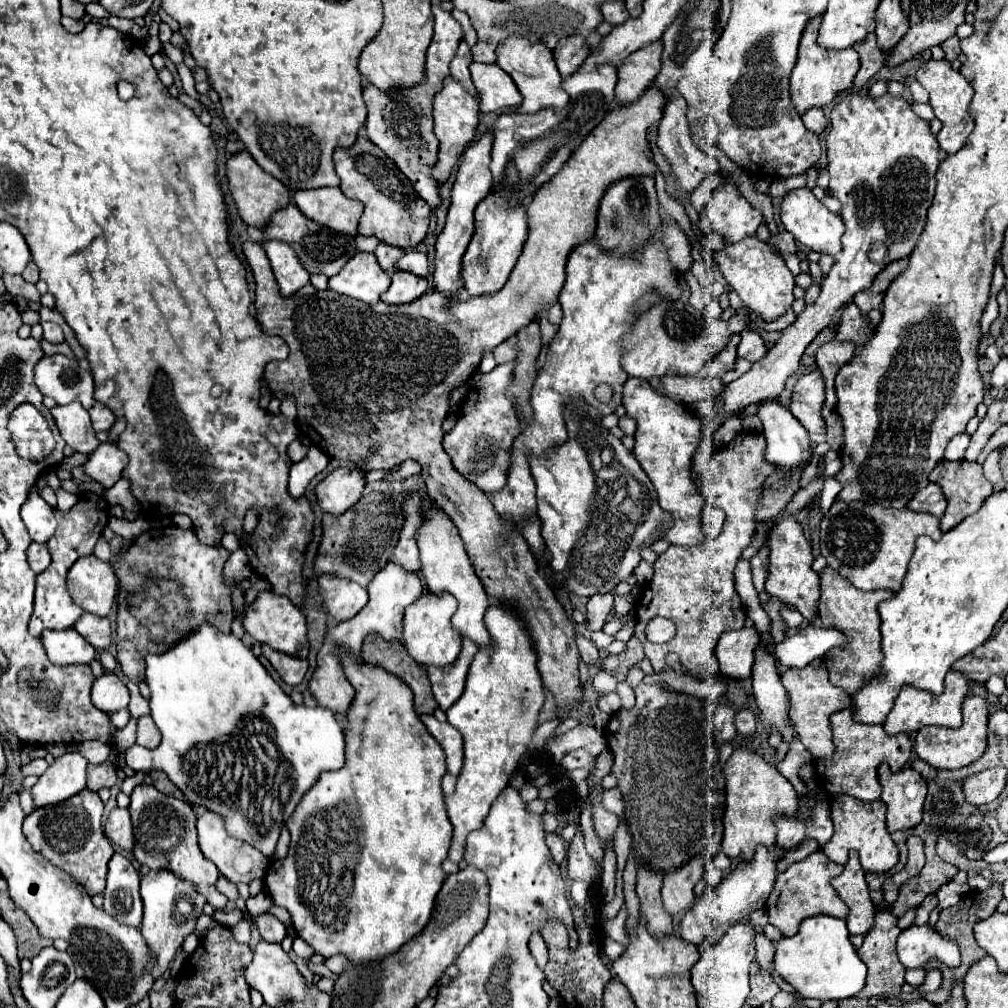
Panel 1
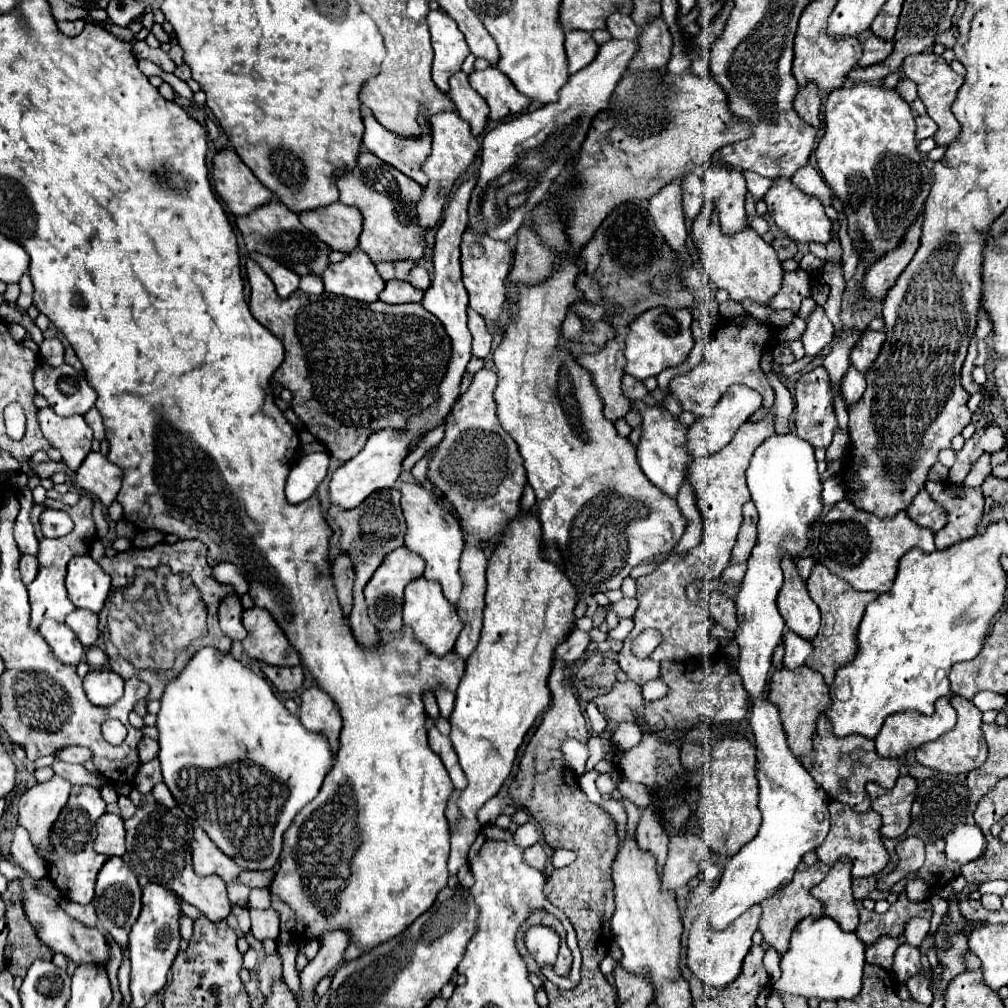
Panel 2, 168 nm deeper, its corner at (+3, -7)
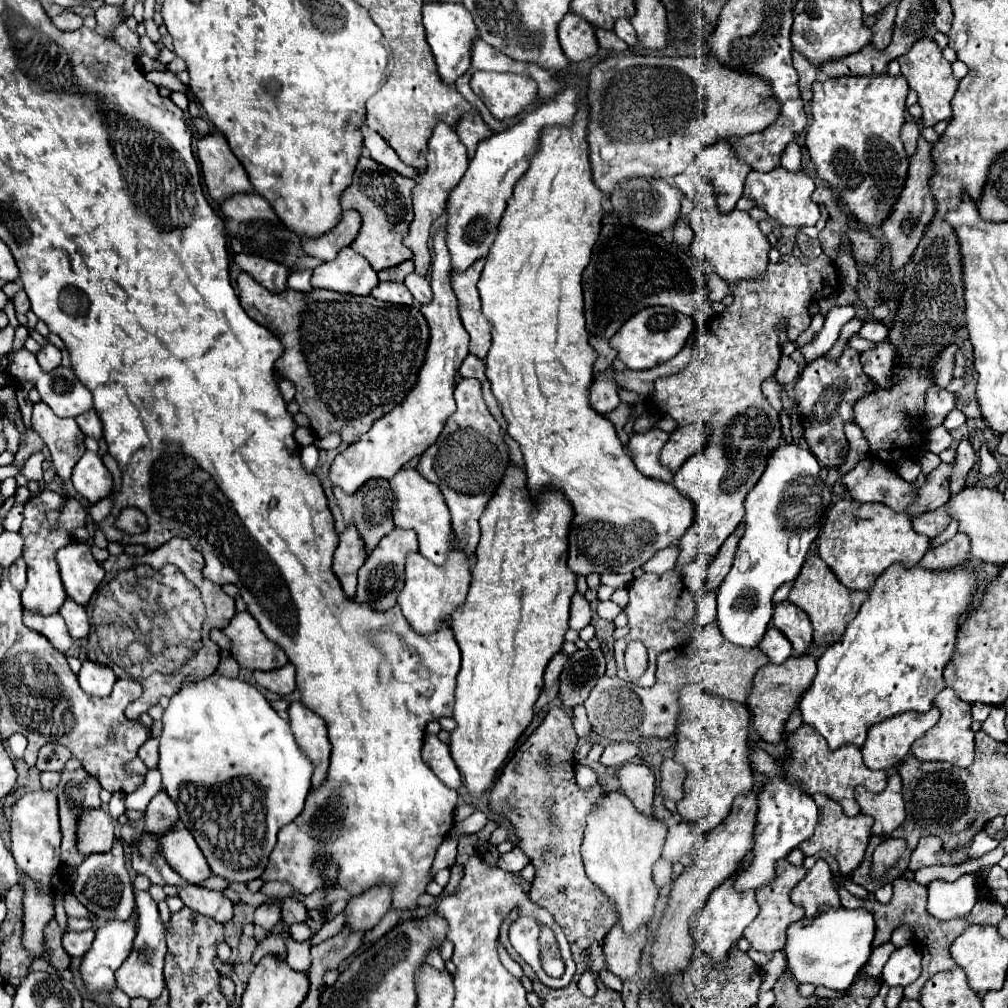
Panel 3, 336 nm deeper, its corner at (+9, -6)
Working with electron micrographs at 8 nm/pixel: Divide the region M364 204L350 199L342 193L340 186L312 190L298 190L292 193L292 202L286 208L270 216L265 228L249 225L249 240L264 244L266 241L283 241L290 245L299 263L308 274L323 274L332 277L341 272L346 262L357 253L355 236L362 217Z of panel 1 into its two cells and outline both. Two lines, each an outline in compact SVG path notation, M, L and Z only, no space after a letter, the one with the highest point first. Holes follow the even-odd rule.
M340 186L292 193L292 202L311 221L338 233L359 235L357 227L362 217L364 204L342 193Z
M294 202L288 204L286 208L278 209L278 212L270 216L269 224L265 228L258 228L252 225L247 227L249 240L255 243L264 244L266 241L283 241L290 245L299 263L306 269L308 274L323 274L332 277L341 272L346 262L357 253L355 236L350 234L338 233L332 229L319 225L311 221L302 214Z

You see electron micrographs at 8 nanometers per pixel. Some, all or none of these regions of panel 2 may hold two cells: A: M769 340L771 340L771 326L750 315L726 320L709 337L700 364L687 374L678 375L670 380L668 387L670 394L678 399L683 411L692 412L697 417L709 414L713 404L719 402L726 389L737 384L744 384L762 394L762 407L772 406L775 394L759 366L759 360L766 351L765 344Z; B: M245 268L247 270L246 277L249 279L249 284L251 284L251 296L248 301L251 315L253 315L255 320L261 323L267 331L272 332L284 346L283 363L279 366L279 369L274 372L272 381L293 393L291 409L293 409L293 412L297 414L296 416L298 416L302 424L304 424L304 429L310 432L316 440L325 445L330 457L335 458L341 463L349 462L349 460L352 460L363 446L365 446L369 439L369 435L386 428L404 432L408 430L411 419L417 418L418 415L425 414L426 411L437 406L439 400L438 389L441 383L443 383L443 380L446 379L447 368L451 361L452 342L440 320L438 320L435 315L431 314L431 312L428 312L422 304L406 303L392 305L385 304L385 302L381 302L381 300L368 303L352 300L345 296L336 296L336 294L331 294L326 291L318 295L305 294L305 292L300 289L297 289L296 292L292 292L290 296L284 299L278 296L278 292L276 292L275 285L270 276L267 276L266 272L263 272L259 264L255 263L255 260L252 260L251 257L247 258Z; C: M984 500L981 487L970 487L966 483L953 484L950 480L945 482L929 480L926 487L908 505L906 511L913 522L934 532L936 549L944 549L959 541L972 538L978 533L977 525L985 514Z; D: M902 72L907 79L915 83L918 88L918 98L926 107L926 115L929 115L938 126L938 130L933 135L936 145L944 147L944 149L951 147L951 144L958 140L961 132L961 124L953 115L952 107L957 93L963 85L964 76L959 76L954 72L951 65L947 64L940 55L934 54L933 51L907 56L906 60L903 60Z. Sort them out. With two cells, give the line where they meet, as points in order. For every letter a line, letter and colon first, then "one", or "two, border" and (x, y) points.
A: one
B: one
C: two, border (924, 488), (945, 511), (946, 522), (942, 528), (939, 528), (934, 533)
D: one

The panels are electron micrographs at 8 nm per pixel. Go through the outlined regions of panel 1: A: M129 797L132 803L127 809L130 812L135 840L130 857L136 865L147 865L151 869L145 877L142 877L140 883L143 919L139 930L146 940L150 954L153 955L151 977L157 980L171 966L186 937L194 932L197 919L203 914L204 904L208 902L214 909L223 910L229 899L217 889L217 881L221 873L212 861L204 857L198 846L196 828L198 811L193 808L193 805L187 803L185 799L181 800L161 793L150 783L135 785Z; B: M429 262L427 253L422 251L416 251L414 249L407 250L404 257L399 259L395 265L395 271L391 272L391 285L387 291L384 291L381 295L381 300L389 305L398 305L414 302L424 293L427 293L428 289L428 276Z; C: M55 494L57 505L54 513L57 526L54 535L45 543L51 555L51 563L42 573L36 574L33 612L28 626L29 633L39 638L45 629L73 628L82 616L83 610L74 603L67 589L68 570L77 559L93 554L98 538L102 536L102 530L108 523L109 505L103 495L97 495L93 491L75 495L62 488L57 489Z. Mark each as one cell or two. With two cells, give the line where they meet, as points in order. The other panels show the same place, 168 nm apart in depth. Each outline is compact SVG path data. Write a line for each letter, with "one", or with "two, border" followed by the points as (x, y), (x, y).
A: two, border (151, 870), (165, 868), (173, 872), (182, 880), (188, 881), (207, 901)
B: two, border (395, 270), (405, 270), (425, 278)
C: two, border (79, 495), (70, 508), (64, 511), (55, 509)

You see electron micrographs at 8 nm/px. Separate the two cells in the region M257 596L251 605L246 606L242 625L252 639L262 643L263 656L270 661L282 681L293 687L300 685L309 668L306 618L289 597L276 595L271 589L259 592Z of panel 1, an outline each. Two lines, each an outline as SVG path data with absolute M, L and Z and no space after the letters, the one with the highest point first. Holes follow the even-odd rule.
M271 589L259 592L251 605L246 606L242 616L242 625L252 639L268 645L274 651L280 651L291 657L307 659L309 644L307 639L307 621L301 608L289 597L276 595Z
M262 644L262 654L276 669L278 676L290 686L297 686L302 683L308 671L308 660L291 657L280 651L274 651L268 645Z

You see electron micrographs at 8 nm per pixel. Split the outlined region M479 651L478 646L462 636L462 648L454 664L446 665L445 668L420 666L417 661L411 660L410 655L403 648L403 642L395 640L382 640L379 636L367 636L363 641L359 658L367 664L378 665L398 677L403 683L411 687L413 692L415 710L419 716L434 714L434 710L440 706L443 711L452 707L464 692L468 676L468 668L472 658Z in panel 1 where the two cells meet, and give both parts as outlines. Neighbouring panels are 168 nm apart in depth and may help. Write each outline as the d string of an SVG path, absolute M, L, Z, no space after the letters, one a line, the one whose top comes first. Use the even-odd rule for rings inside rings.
M367 636L363 641L359 658L367 664L386 669L411 687L415 710L419 716L434 714L438 702L434 698L426 672L428 667L420 666L417 661L411 660L406 648L403 648L403 642L382 640L379 636Z
M462 636L462 648L454 664L446 665L445 668L426 669L434 698L443 711L446 712L462 696L470 662L478 651L478 646L472 640Z

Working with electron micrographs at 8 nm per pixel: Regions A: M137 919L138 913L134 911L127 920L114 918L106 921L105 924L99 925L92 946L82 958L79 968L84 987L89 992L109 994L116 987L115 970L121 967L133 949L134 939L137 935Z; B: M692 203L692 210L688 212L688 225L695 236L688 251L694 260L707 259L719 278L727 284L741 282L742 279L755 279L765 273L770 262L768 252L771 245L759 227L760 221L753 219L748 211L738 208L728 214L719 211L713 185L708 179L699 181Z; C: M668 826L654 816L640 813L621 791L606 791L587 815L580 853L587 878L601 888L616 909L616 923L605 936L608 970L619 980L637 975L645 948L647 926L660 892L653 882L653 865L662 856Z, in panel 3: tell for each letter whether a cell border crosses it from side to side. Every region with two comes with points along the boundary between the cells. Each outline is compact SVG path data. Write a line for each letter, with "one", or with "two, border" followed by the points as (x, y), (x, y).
A: one
B: one
C: two, border (619, 920), (622, 928), (628, 933), (633, 932), (640, 925), (646, 927)

